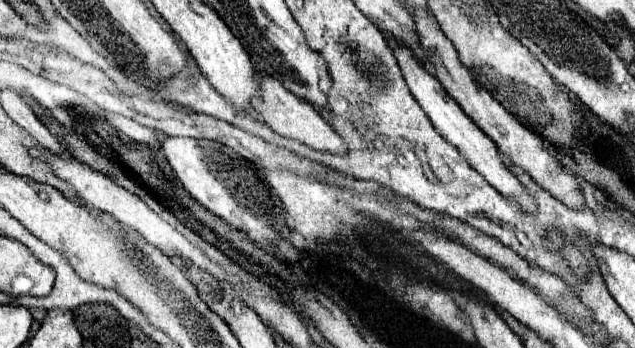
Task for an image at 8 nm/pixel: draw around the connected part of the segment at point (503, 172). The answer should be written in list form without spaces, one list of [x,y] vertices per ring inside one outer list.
[[[394,43],[390,47],[392,47],[392,51],[394,51],[396,59],[398,59],[398,65],[402,69],[402,75],[404,75],[408,87],[410,87],[410,93],[414,95],[414,99],[418,101],[418,105],[422,107],[422,111],[428,115],[428,119],[432,121],[434,129],[448,143],[452,143],[462,153],[462,157],[468,161],[468,165],[474,167],[502,197],[514,199],[520,205],[520,211],[522,213],[534,213],[534,211],[538,211],[536,199],[526,193],[526,189],[520,183],[520,179],[516,175],[512,175],[512,171],[508,169],[508,165],[500,159],[496,145],[488,139],[486,133],[482,133],[472,123],[472,119],[466,117],[466,113],[458,107],[458,103],[454,103],[454,99],[450,99],[446,95],[446,91],[442,89],[442,85],[438,83],[438,79],[434,79],[432,75],[426,75],[426,71],[422,71],[422,67],[418,67],[418,63],[414,63],[414,59],[410,59],[410,51],[402,51],[402,47],[394,47]]]

